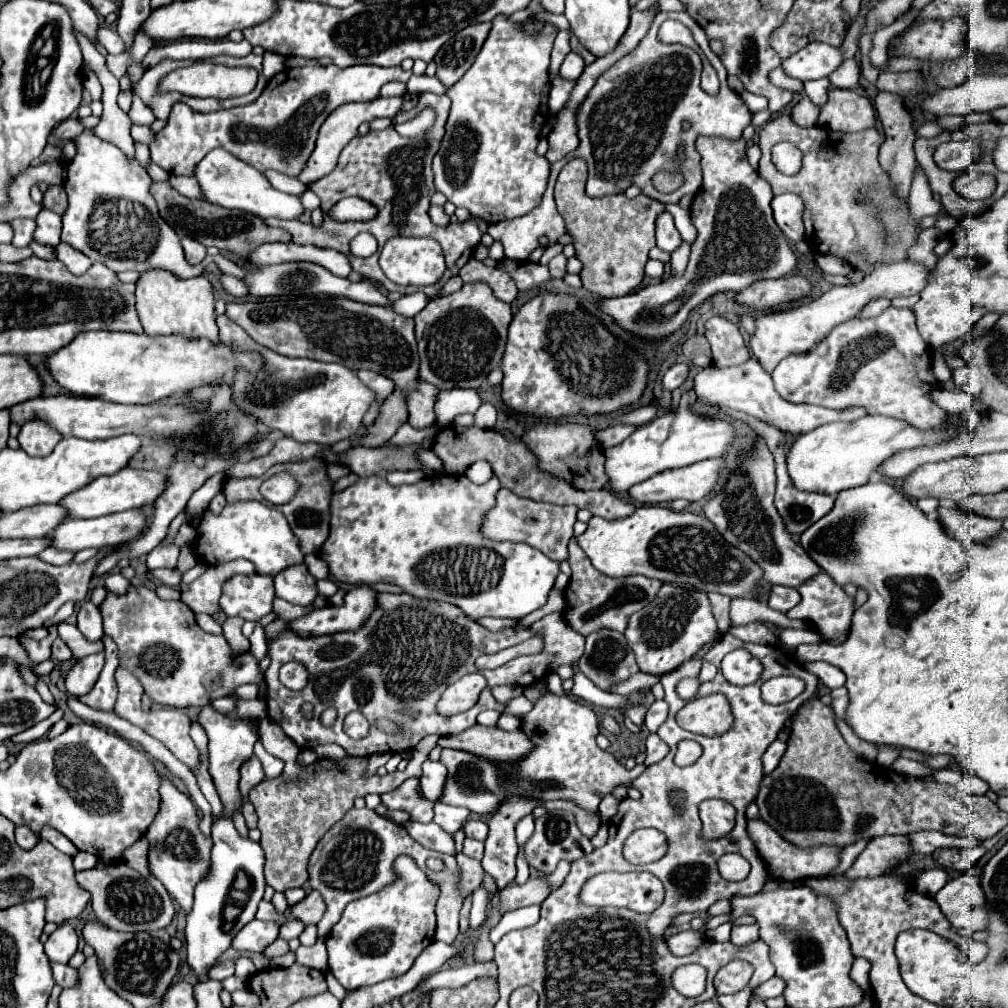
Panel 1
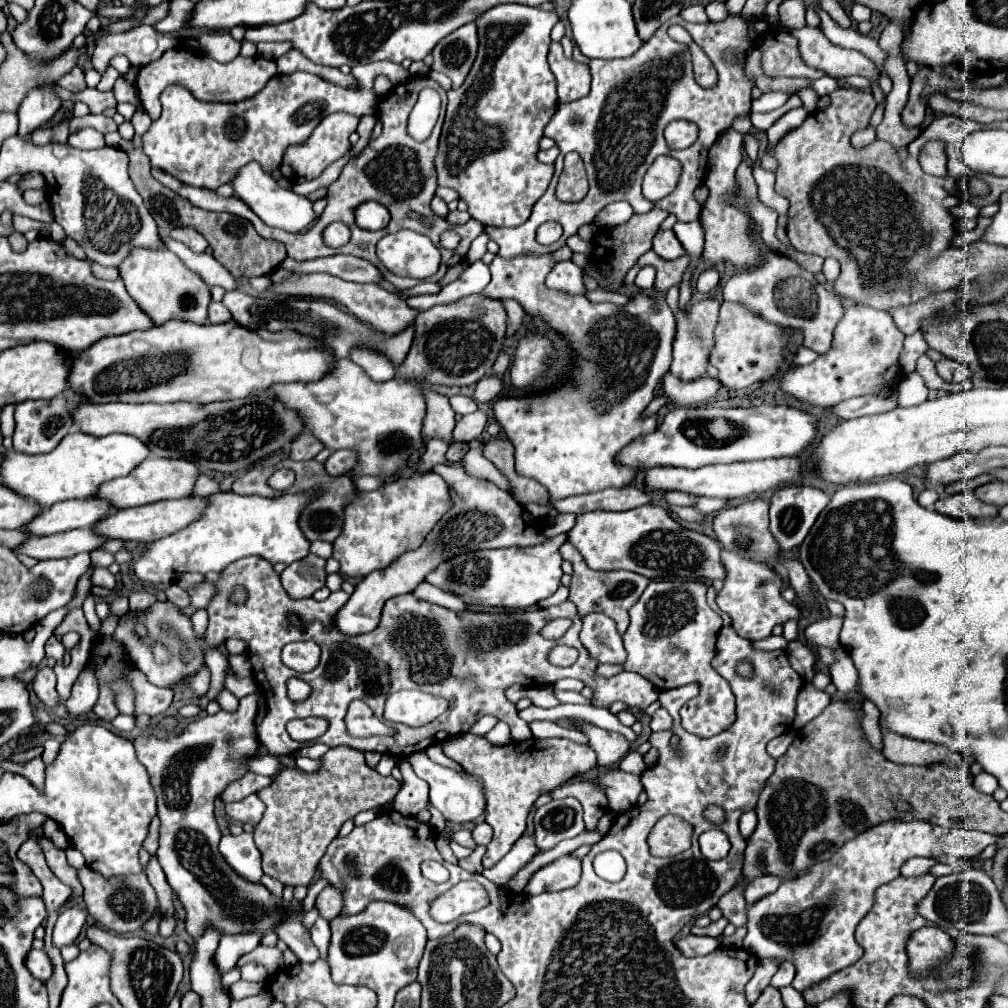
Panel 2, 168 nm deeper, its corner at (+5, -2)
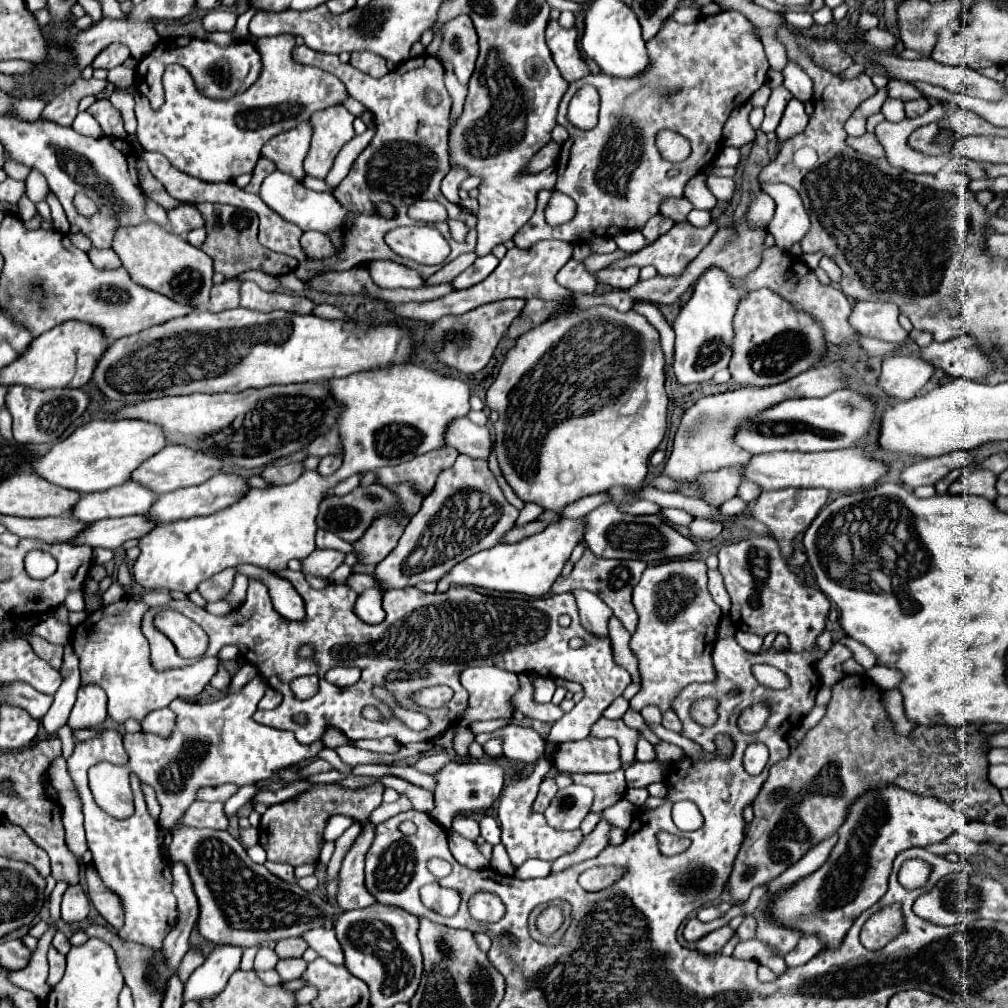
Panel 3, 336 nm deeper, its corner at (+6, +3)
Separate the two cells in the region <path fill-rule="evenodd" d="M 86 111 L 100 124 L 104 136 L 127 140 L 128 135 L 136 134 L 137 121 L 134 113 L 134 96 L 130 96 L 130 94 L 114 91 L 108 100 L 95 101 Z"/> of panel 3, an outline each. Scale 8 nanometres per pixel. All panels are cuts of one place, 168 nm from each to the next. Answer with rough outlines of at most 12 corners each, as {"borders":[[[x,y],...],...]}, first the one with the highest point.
{"borders":[[[114,91],[109,102],[120,111],[127,135],[136,134],[134,96]],[[109,99],[86,111],[104,136],[128,139],[120,111]]]}

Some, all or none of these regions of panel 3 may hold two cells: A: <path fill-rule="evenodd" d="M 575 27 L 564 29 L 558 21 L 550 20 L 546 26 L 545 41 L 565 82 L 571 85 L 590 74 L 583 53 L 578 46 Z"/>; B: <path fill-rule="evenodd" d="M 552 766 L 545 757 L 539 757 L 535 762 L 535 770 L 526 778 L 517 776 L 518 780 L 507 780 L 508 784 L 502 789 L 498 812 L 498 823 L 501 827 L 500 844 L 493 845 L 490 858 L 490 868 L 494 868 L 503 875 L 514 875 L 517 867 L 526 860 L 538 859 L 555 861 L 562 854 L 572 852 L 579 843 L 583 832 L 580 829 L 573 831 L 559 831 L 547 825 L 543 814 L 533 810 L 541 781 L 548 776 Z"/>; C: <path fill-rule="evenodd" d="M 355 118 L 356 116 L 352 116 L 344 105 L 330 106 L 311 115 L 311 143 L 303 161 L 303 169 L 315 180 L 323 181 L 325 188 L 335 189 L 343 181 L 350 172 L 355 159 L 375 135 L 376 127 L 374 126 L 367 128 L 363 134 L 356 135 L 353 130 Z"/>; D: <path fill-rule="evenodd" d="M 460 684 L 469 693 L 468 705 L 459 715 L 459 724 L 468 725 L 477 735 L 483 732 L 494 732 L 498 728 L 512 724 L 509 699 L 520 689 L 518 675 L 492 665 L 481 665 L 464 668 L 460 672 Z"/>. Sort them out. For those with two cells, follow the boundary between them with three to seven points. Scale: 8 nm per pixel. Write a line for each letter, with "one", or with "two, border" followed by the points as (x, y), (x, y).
A: one
B: two, border (500, 843), (504, 847), (510, 863), (515, 868)
C: two, border (355, 134), (334, 158), (330, 170), (323, 180)
D: two, border (510, 717), (475, 720), (468, 725)

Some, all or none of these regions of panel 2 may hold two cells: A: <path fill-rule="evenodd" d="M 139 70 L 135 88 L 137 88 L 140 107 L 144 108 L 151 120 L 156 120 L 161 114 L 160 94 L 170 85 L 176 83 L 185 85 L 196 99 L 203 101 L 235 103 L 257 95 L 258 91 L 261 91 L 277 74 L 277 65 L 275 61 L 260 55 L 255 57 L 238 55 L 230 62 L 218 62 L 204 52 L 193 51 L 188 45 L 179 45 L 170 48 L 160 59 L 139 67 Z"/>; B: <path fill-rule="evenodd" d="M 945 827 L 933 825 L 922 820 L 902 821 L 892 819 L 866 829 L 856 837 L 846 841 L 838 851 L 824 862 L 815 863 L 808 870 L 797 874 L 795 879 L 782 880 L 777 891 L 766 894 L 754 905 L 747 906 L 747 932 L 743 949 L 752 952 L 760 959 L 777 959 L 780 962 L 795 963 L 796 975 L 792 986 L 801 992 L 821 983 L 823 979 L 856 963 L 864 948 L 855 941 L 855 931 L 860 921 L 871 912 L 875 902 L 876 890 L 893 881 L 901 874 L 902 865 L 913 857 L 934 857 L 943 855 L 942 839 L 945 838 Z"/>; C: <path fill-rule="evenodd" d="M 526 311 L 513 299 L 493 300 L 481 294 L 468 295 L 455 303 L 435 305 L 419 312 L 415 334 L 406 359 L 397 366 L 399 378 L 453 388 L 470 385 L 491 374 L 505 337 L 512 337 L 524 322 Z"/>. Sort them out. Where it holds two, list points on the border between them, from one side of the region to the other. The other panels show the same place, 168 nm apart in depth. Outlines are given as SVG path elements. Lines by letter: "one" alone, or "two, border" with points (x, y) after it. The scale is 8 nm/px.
A: one
B: one
C: two, border (503, 301), (507, 316), (505, 336)

